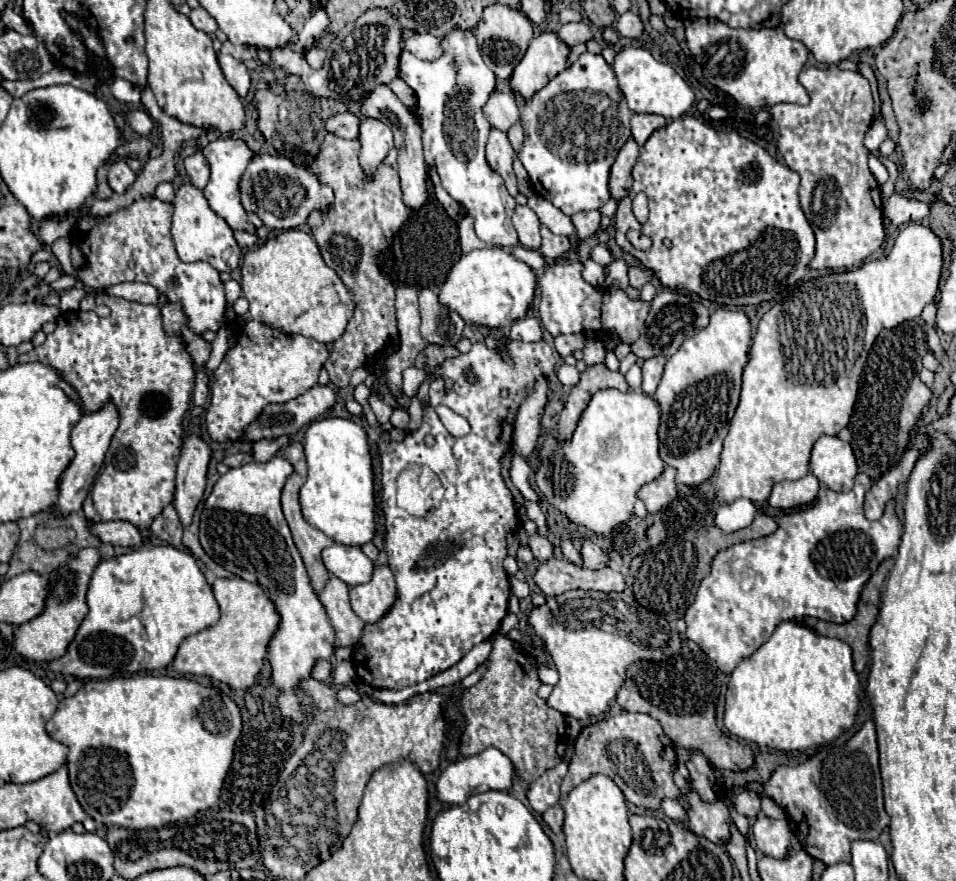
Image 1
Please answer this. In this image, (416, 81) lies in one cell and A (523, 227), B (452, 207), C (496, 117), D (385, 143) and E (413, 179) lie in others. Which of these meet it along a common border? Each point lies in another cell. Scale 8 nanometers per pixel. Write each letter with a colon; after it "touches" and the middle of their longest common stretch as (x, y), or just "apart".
A: touches (514, 227)
B: touches (445, 190)
C: touches (484, 104)
D: apart
E: touches (421, 139)

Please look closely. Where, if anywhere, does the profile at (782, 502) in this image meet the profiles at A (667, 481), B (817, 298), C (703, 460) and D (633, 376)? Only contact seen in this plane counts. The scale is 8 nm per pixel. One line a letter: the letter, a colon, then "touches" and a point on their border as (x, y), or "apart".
A: apart
B: touches (786, 480)
C: apart
D: apart

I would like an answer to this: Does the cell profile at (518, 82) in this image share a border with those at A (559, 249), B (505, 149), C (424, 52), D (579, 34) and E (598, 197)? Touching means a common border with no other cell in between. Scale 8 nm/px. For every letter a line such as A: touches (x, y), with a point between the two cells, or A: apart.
A: apart
B: apart
C: apart
D: touches (562, 40)
E: touches (547, 83)

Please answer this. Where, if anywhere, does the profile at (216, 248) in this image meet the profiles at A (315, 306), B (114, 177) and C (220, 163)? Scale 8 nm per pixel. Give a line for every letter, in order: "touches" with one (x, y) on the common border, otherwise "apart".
A: touches (240, 258)
B: apart
C: touches (215, 211)

